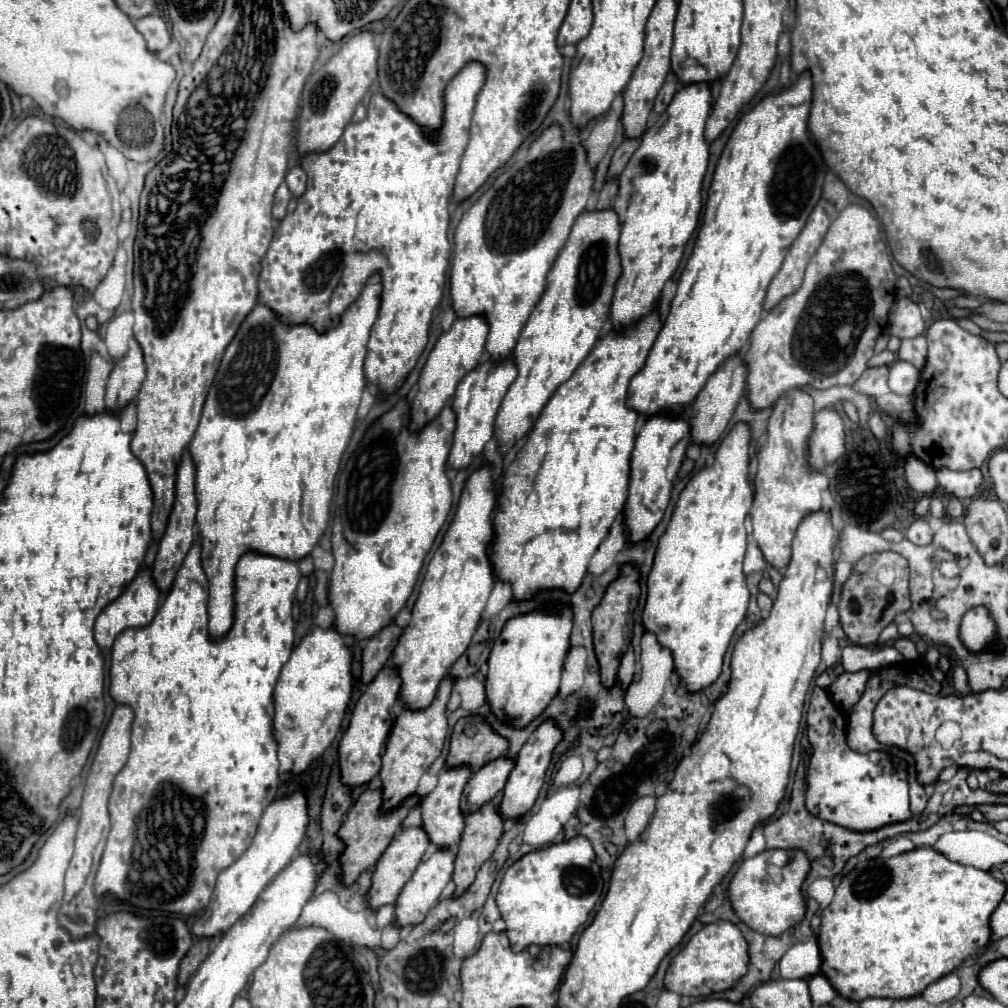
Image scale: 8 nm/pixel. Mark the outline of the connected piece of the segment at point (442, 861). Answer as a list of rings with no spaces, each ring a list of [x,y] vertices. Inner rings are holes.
[[[438,848],[428,860],[420,862],[414,876],[408,880],[408,884],[402,888],[398,900],[396,900],[396,924],[398,926],[416,926],[424,920],[424,916],[428,914],[428,910],[438,902],[442,890],[446,888],[446,884],[452,880],[452,872],[454,872],[454,858],[456,854],[450,848]]]

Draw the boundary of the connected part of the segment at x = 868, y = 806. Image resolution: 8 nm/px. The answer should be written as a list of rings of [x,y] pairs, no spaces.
[[[814,688],[808,708],[808,740],[814,748],[814,754],[808,764],[808,776],[806,776],[806,808],[814,816],[820,816],[824,820],[832,820],[834,824],[844,824],[844,828],[882,828],[884,824],[904,822],[910,814],[910,802],[908,802],[908,780],[906,772],[898,772],[892,760],[886,756],[886,752],[852,752],[846,744],[844,728],[846,728],[846,716],[844,712],[832,702],[830,694],[824,688]]]

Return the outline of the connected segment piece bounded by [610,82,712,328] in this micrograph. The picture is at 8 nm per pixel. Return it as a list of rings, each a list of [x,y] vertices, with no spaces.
[[[694,82],[682,86],[668,108],[658,116],[658,120],[644,132],[640,148],[630,158],[628,166],[620,174],[620,192],[612,204],[620,218],[622,236],[618,244],[618,252],[622,258],[622,276],[616,282],[616,292],[612,300],[610,318],[614,328],[628,328],[628,324],[636,324],[640,316],[646,316],[654,310],[664,282],[676,272],[680,258],[684,254],[684,246],[694,234],[700,212],[702,212],[702,180],[706,176],[710,152],[708,142],[704,138],[704,124],[712,108],[712,92],[708,82]]]

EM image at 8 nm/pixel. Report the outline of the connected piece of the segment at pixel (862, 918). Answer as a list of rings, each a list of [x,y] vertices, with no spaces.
[[[918,848],[894,858],[876,858],[872,860],[866,868],[856,868],[850,874],[846,874],[840,882],[840,886],[836,888],[834,900],[830,902],[828,908],[822,910],[820,914],[820,952],[822,952],[822,964],[820,964],[820,974],[832,984],[832,988],[842,994],[848,1000],[864,1000],[870,996],[878,996],[878,998],[912,998],[912,996],[920,996],[922,990],[932,984],[934,980],[942,978],[944,974],[954,972],[964,958],[968,958],[970,954],[974,954],[976,950],[984,948],[990,942],[990,914],[996,910],[996,906],[1002,902],[1004,898],[1004,884],[1000,880],[996,880],[990,872],[972,868],[972,866],[962,866],[958,862],[950,862],[948,858],[944,858],[940,852],[936,852],[934,848]]]

